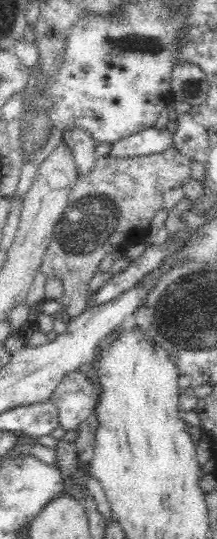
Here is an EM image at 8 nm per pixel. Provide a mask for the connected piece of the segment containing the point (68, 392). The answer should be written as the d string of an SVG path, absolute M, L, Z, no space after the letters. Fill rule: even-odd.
M73 372L62 377L58 387L50 396L59 415L59 425L65 431L75 430L89 415L95 411L96 389L87 382L84 375Z

